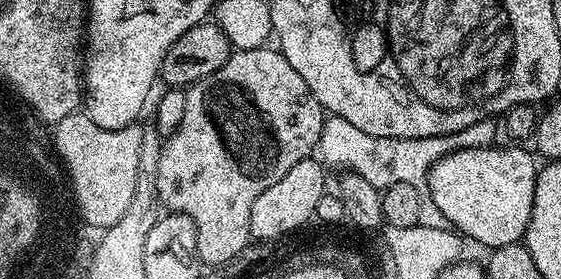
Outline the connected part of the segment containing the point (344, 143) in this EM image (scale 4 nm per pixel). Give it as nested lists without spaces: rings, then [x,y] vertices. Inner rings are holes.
[[[334,116],[324,117],[321,136],[317,147],[320,159],[332,171],[350,172],[363,176],[379,191],[388,190],[393,184],[413,184],[426,187],[427,173],[446,154],[452,154],[465,148],[485,148],[496,145],[499,130],[495,127],[495,118],[477,120],[477,124],[469,124],[469,128],[461,128],[456,134],[445,136],[425,136],[424,138],[390,138],[389,136],[369,136],[369,132],[361,132],[349,124],[349,120],[341,120]]]

